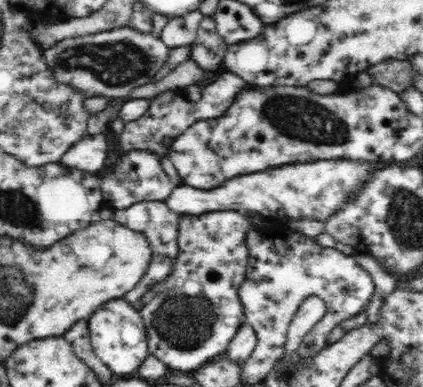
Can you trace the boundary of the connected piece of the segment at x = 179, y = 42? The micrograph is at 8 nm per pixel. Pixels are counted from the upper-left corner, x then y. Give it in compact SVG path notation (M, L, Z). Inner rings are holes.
M196 10L182 18L169 20L161 34L162 42L170 49L192 45L204 18L205 16Z

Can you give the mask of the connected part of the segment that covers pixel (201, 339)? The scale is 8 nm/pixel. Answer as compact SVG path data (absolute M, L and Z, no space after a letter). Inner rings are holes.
M241 211L180 217L176 270L161 284L156 297L139 309L147 330L148 352L169 369L191 371L220 359L245 323L238 290L247 274L246 234L252 228Z

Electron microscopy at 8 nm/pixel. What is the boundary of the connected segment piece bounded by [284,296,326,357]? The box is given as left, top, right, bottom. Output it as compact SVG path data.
M318 296L306 297L300 308L296 311L290 326L286 344L284 346L284 354L291 357L299 351L299 346L303 343L304 336L316 326L317 322L322 320L326 312L326 305Z

